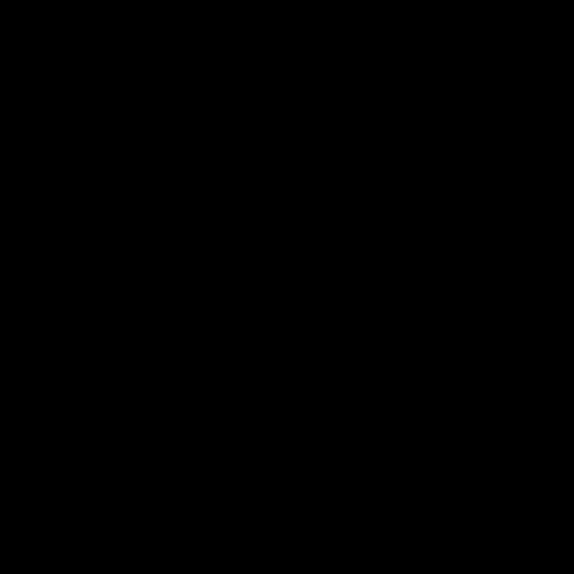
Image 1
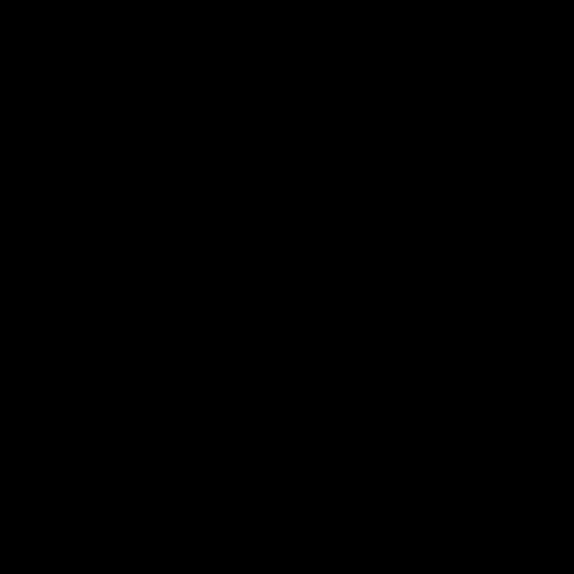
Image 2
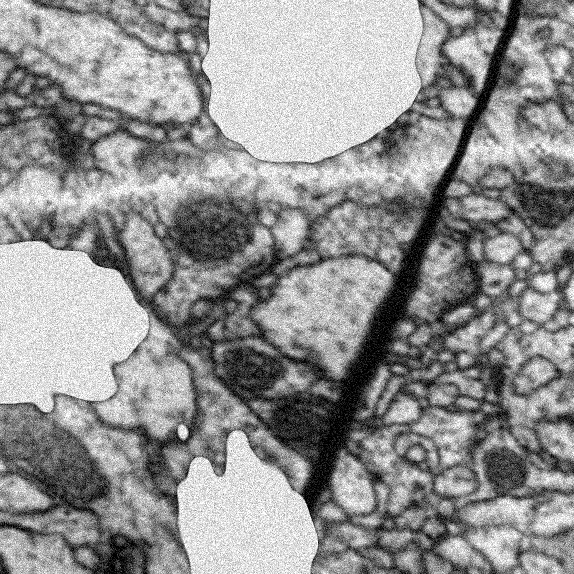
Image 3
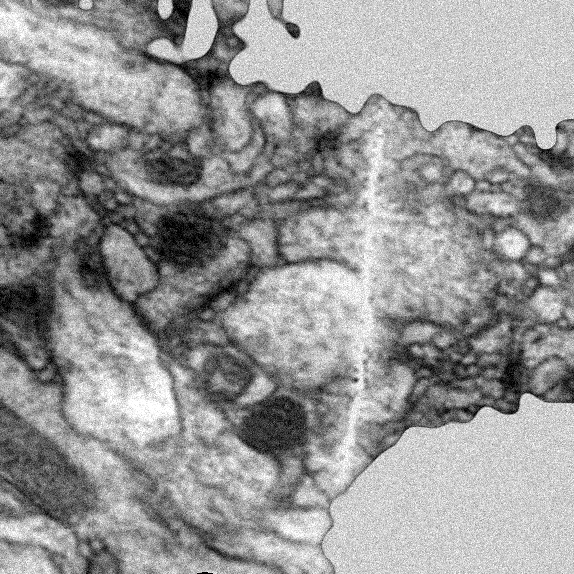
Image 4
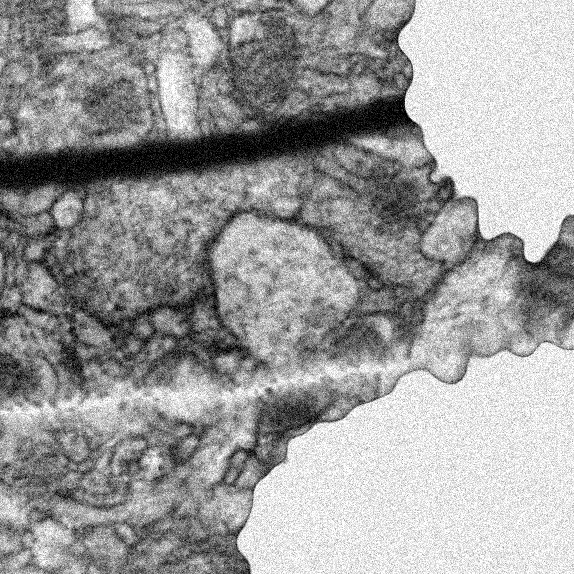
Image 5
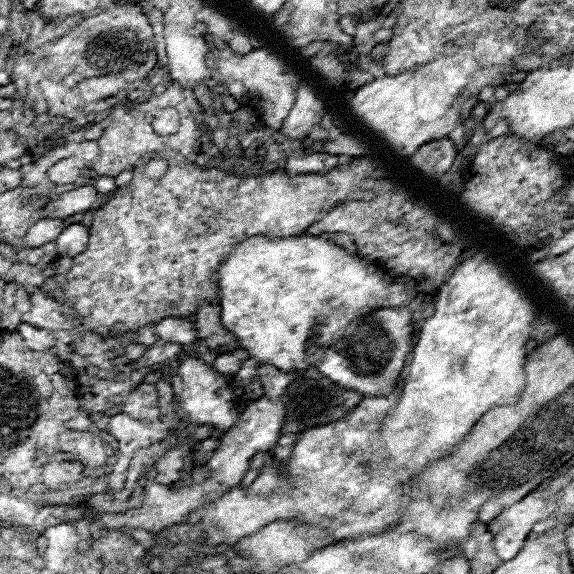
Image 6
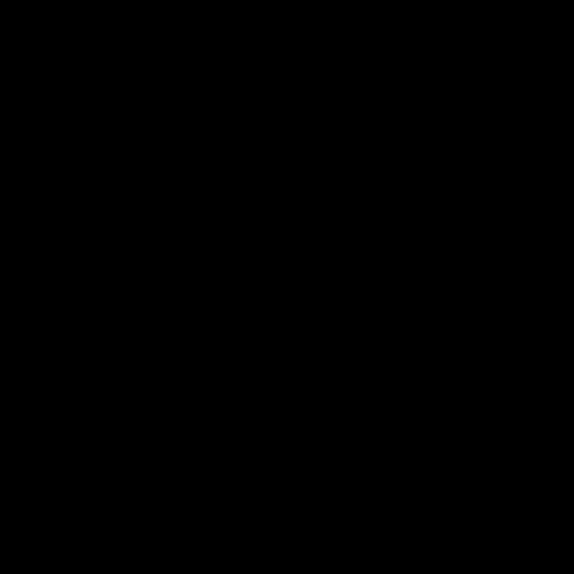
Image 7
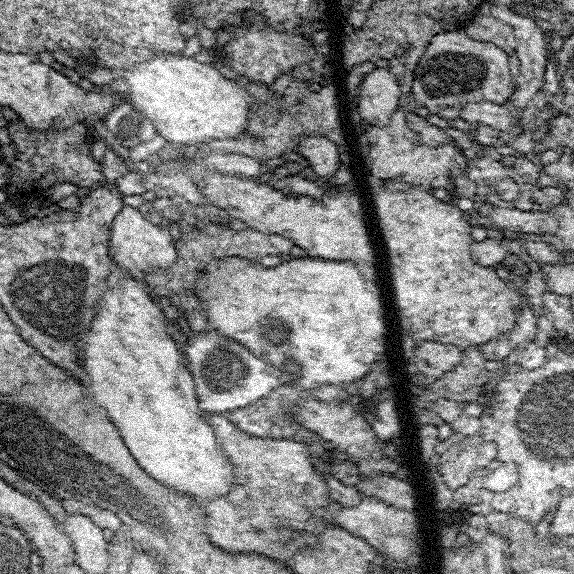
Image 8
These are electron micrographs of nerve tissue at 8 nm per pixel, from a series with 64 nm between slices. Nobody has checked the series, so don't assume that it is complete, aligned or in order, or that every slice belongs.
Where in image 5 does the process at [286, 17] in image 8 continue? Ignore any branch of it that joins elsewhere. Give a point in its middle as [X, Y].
[342, 21]

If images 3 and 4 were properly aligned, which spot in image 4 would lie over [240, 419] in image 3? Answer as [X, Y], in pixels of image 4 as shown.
[216, 426]

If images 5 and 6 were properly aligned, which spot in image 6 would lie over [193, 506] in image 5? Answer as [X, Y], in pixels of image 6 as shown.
[210, 509]

